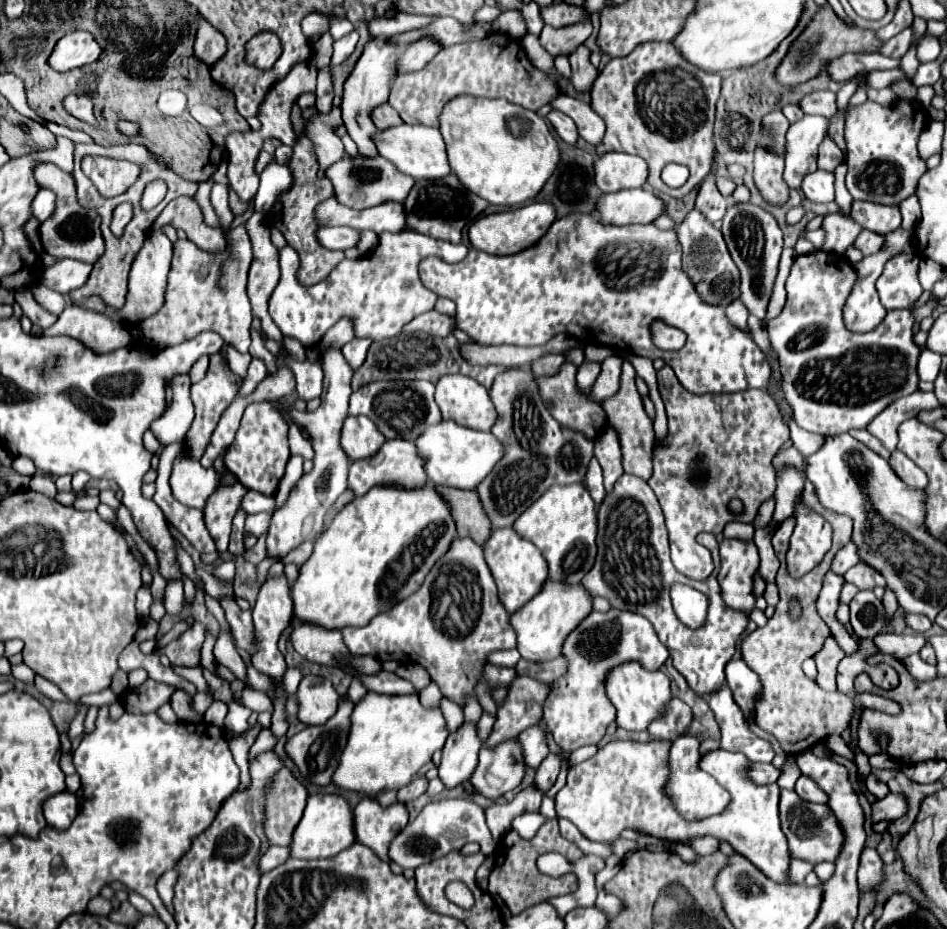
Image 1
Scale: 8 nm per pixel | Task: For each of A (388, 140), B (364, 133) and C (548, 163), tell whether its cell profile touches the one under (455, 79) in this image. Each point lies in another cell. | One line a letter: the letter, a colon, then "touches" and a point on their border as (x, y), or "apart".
A: touches (420, 124)
B: touches (390, 88)
C: touches (482, 97)

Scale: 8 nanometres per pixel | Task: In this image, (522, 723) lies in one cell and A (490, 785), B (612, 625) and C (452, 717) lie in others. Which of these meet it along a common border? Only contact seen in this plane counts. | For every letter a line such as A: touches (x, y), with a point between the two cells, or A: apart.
A: touches (500, 742)
B: touches (543, 703)
C: apart

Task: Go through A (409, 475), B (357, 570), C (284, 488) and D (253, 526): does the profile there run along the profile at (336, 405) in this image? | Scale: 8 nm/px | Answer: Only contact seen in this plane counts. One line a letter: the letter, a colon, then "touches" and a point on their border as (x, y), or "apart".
A: touches (347, 475)
B: touches (321, 530)
C: touches (289, 492)
D: touches (270, 523)

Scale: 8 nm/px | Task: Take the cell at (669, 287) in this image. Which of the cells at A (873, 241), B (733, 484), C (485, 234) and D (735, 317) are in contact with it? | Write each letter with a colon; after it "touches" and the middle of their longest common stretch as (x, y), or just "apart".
A: apart
B: touches (678, 379)
C: touches (515, 252)
D: touches (732, 323)

